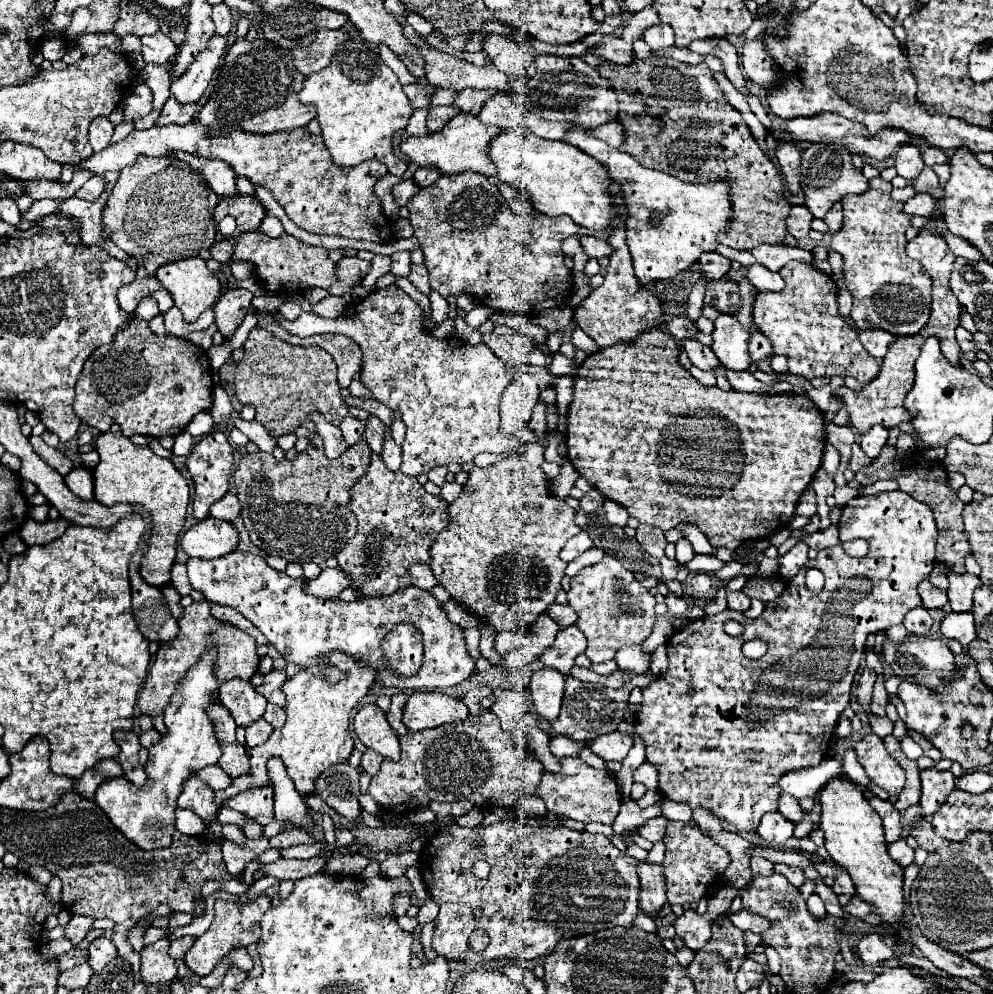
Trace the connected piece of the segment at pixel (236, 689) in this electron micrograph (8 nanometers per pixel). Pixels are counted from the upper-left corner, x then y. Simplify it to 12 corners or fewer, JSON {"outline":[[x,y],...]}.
{"outline":[[247,680],[225,682],[219,702],[241,728],[267,706]]}

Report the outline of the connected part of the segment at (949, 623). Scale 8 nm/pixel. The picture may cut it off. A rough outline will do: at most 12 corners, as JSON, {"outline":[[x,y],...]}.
{"outline":[[945,614],[941,634],[969,646],[977,638],[973,614]]}

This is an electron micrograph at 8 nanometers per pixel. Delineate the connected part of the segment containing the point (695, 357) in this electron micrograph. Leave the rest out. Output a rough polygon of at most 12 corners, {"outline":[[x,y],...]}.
{"outline":[[685,342],[693,366],[717,372],[721,362],[715,352],[701,342]]}

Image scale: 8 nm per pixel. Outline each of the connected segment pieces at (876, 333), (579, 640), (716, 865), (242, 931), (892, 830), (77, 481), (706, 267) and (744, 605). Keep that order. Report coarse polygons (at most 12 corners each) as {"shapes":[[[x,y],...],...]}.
{"shapes":[[[857,330],[865,350],[885,357],[896,338],[883,330]],[[577,626],[557,632],[539,656],[543,666],[567,674],[587,648]],[[667,822],[669,904],[699,902],[729,852],[693,822]],[[217,900],[211,928],[185,954],[207,976],[235,948],[259,942],[271,900]],[[871,798],[873,810],[881,816],[887,842],[901,836],[897,808],[881,798]],[[75,468],[65,476],[69,490],[93,500],[93,472]],[[717,252],[699,258],[699,270],[707,280],[721,280],[731,262]],[[743,592],[727,594],[727,606],[747,612],[751,598]]]}

